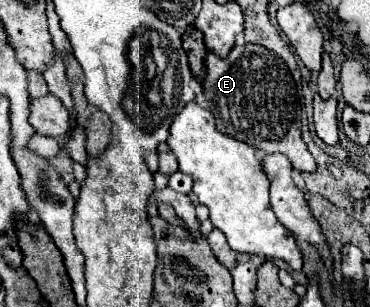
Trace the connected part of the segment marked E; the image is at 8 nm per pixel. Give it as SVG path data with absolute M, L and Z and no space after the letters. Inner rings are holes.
M236 44L226 58L220 58L214 52L206 52L204 66L206 66L206 76L202 80L202 92L206 96L208 110L216 118L216 128L220 132L240 142L248 142L264 154L280 152L292 162L292 168L300 172L316 170L316 162L300 138L300 116L298 114L302 114L302 108L296 96L296 84L294 80L286 78L288 66L284 64L280 56L276 56L272 50L258 46L258 44Z

